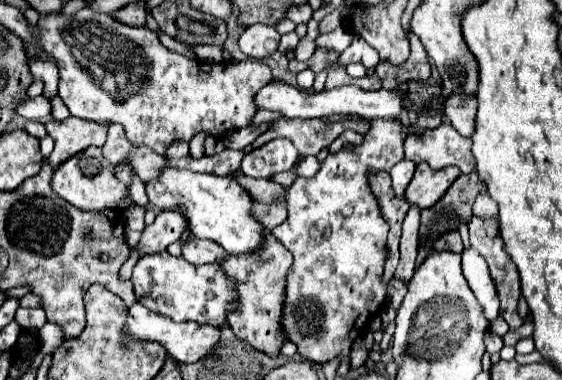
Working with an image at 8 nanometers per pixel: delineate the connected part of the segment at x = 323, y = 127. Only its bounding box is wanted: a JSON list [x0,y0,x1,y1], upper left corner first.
[254,119,370,157]

